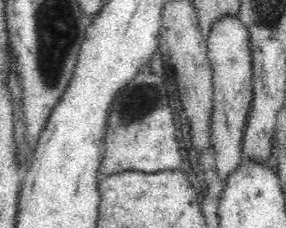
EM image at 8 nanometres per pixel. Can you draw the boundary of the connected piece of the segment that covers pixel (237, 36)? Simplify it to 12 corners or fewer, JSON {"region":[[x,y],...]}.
{"region":[[238,17],[206,41],[211,143],[224,182],[243,159],[254,99],[251,41]]}

